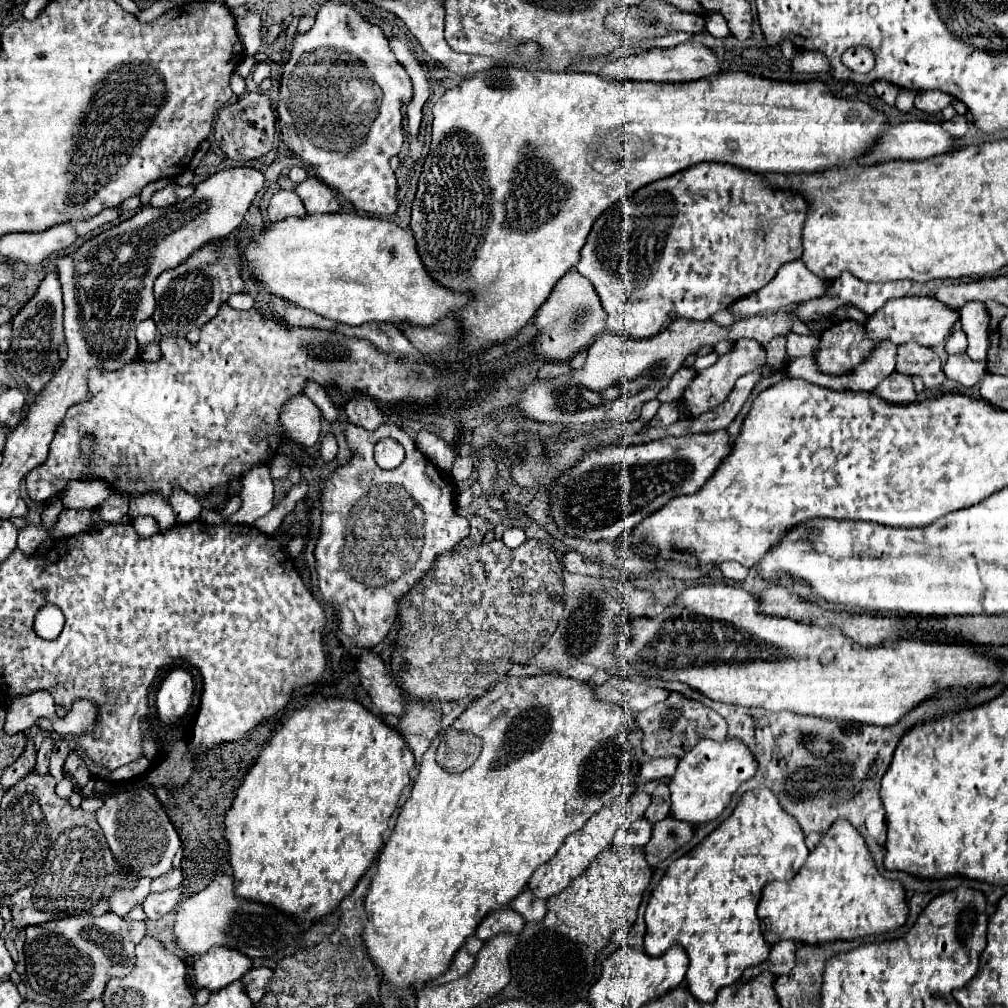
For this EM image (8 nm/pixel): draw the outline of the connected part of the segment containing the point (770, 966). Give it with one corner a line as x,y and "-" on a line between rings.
778,941
778,945
772,945
770,957
760,967
750,967
742,975
742,981
748,981
750,977
758,975
760,971
772,971
774,975
784,975
792,971
794,967
794,949
796,941

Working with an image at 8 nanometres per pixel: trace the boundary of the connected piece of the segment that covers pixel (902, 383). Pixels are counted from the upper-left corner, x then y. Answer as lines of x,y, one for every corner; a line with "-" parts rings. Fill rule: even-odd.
896,371
892,375
888,375
874,389
874,393
892,403
908,403
908,401
916,401
916,397
918,397
914,391
914,385
912,385
912,377
896,373

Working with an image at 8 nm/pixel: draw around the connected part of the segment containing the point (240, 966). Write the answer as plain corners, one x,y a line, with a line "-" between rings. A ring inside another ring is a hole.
214,947
194,961
194,981
198,987
218,991
238,981
250,967
252,961
248,957
242,957
242,953
234,953
234,949

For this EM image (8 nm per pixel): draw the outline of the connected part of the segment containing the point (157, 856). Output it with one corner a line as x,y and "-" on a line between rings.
148,789
122,791
104,799
104,805
96,811
96,821
104,831
108,847
120,869
130,877
158,877
172,867
172,859
180,849
180,837
164,813
158,799

